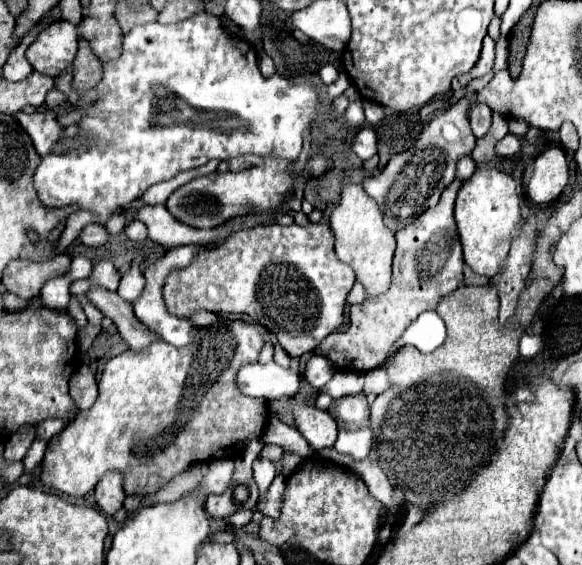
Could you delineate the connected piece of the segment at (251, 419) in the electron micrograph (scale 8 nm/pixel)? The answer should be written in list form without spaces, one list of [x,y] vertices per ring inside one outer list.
[[[221,320],[217,326],[197,328],[185,348],[155,340],[141,352],[129,348],[111,358],[101,374],[99,398],[91,410],[77,414],[77,418],[47,444],[49,450],[41,464],[41,480],[57,492],[81,498],[95,488],[105,470],[119,470],[125,474],[125,492],[129,496],[143,496],[155,492],[195,462],[221,458],[235,444],[243,448],[251,440],[259,440],[269,420],[267,400],[245,396],[237,388],[235,378],[241,364],[259,360],[263,344],[265,340],[257,326],[243,320]]]

